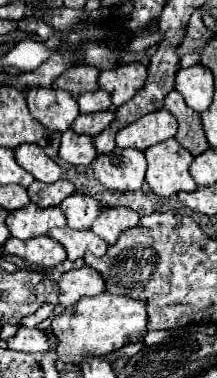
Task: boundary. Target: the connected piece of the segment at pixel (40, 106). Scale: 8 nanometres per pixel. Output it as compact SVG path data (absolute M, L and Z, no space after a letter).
M32 88L26 92L30 114L50 130L64 132L70 128L74 118L80 114L78 104L66 90L54 88Z

